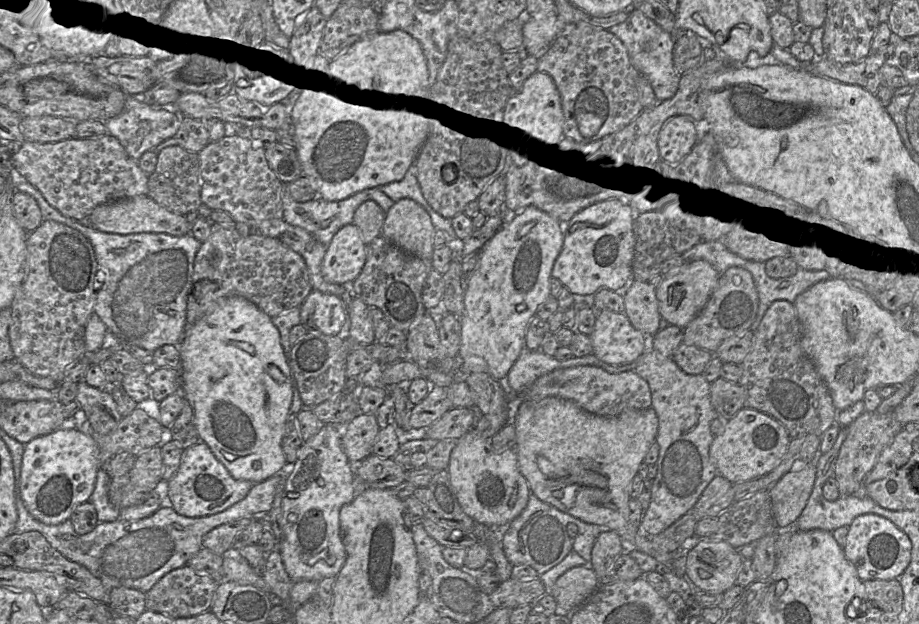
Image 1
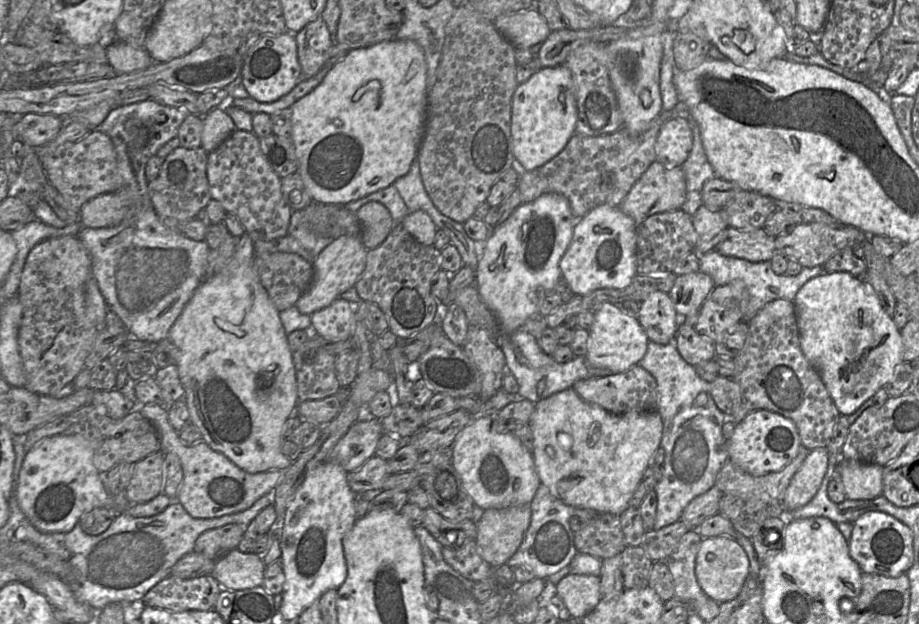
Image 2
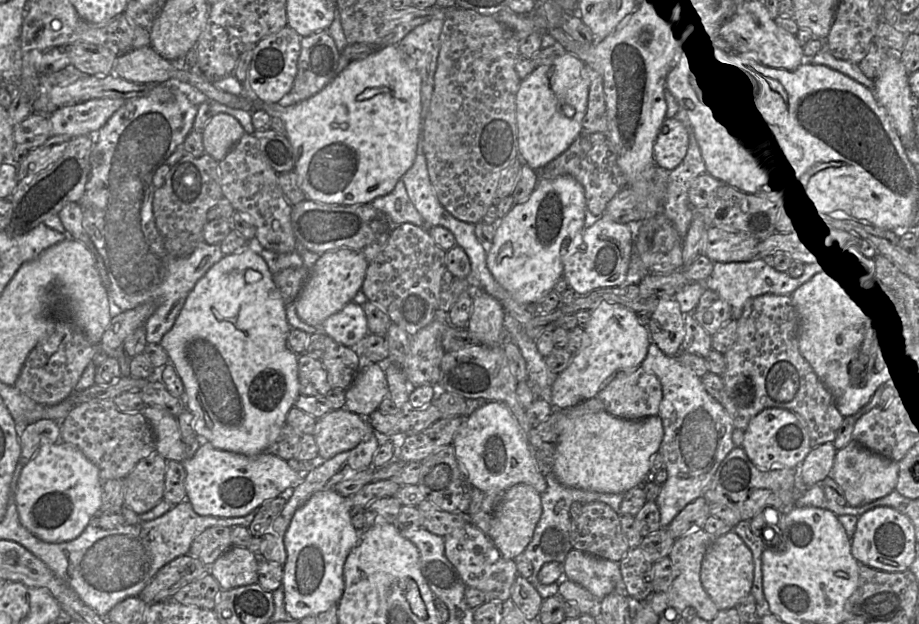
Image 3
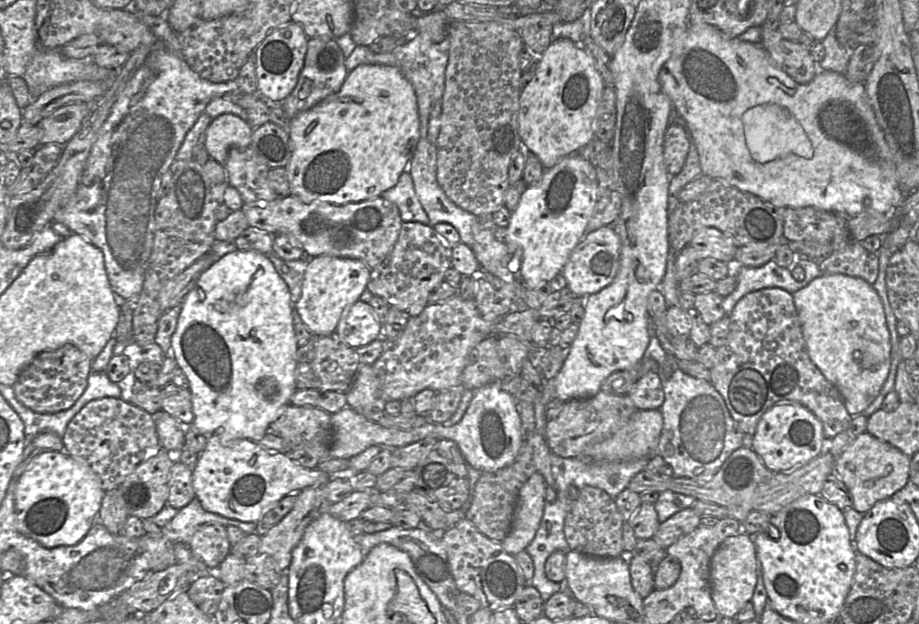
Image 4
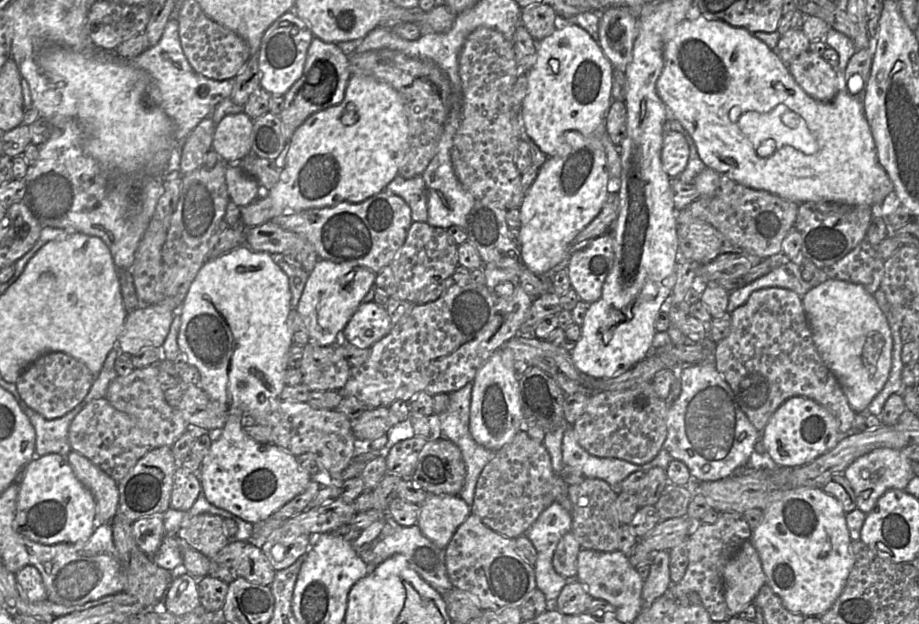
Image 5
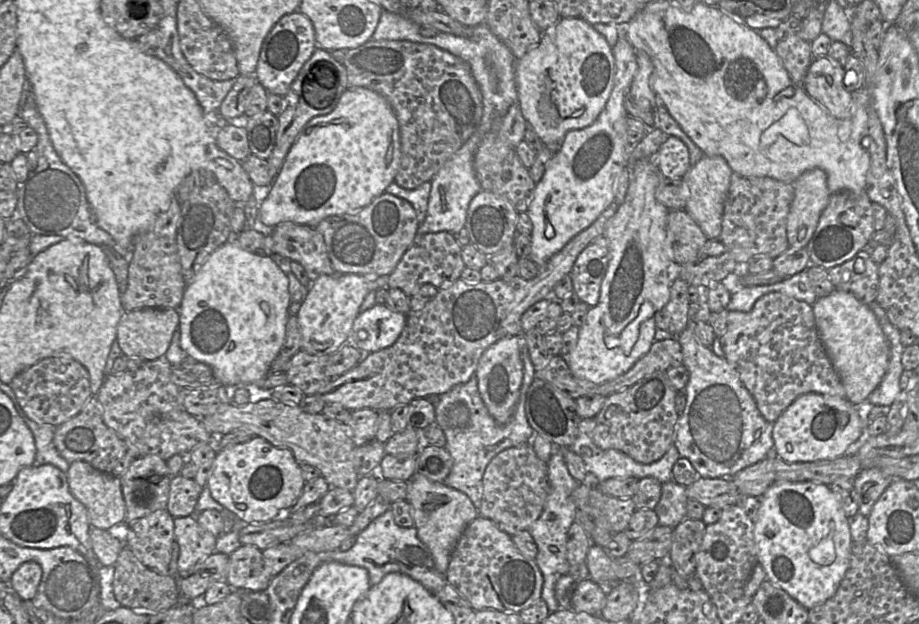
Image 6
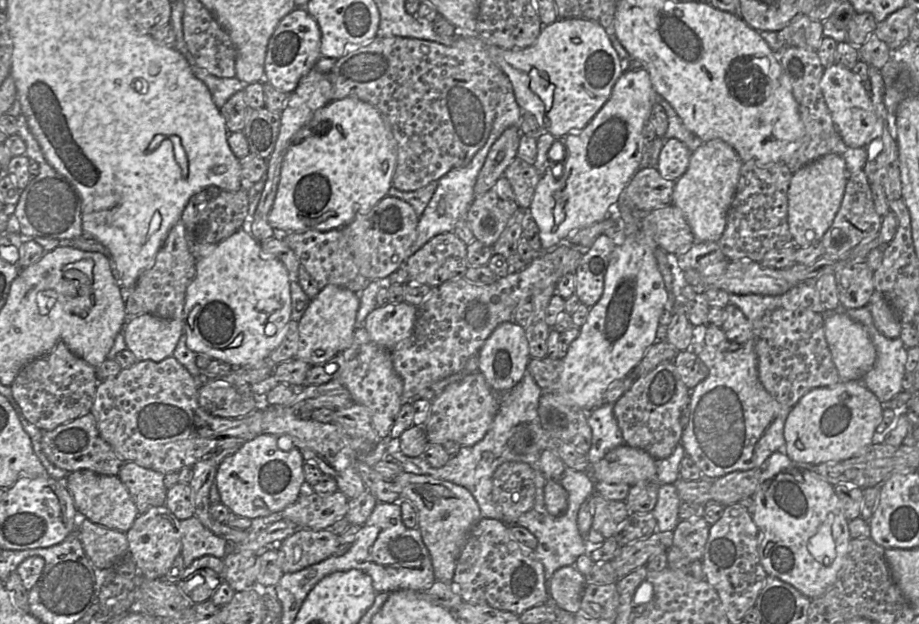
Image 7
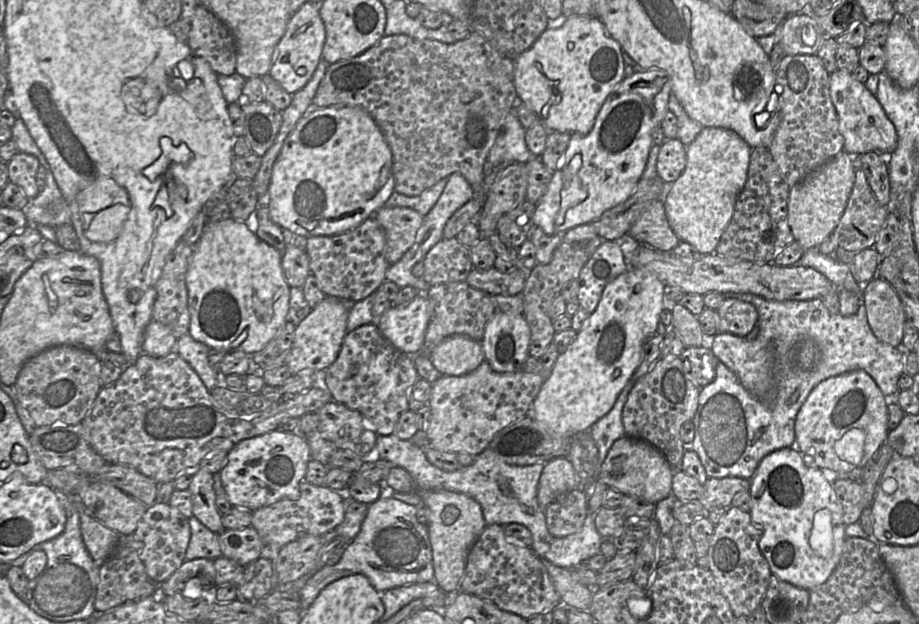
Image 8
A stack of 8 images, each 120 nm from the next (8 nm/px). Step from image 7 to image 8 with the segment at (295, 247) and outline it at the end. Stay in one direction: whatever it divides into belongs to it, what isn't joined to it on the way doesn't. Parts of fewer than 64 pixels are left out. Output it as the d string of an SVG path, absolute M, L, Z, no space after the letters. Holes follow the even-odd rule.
M370 217L348 232L307 238L305 252L309 257L310 272L326 296L356 302L375 293L386 281L390 264L385 259L385 245L384 229L374 217Z

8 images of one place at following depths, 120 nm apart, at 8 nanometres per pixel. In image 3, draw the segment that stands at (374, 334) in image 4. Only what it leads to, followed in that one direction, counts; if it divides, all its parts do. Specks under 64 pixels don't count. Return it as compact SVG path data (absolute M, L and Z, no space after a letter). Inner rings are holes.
M353 301L329 316L320 330L334 341L347 347L354 347L369 334L367 318L363 306Z

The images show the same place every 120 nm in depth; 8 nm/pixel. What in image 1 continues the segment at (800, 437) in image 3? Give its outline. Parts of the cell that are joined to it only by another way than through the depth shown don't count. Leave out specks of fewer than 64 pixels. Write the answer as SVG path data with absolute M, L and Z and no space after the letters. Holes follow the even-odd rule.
M742 408L727 421L723 433L714 437L709 457L718 475L734 484L762 477L775 469L783 460L790 440L779 421L755 409Z

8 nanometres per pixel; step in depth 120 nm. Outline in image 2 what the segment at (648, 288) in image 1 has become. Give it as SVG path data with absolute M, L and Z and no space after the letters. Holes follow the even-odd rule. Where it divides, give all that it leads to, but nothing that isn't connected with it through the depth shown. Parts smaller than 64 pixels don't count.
M655 291L642 301L637 321L649 341L667 345L675 337L676 311L668 293Z

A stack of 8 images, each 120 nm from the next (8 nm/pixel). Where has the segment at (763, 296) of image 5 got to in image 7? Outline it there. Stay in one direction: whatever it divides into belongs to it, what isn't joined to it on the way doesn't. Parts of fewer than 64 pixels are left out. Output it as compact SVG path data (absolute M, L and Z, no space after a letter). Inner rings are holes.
M732 304L724 308L722 330L728 341L740 345L754 339L758 377L766 391L781 405L793 407L800 398L817 387L837 384L840 379L825 339L823 316L810 309L779 308L762 318L762 329L756 334L753 324Z

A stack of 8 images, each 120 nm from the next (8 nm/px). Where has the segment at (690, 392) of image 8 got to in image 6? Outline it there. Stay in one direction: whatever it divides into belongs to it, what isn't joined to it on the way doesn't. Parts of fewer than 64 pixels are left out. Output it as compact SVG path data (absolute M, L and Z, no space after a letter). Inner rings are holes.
M657 371L607 396L602 409L594 417L593 443L603 450L619 450L642 464L659 460L673 444L674 427L679 417L675 408L676 394L666 372Z

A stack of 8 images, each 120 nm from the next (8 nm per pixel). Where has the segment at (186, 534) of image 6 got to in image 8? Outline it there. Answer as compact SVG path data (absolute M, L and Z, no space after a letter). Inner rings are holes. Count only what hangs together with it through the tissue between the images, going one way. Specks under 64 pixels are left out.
M194 515L188 518L191 535L185 553L185 561L197 558L215 560L222 556L220 533L215 533L203 525Z

